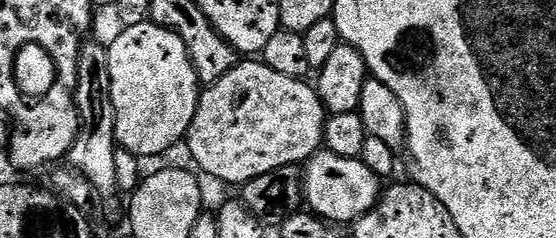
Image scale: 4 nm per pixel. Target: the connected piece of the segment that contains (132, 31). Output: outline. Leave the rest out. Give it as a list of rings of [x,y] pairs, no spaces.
[[[143,22],[132,26],[131,28],[122,28],[119,36],[108,44],[108,74],[110,75],[110,93],[112,94],[112,110],[116,114],[116,144],[123,153],[131,152],[134,156],[162,156],[169,148],[174,148],[178,143],[187,139],[190,127],[192,126],[192,118],[196,118],[196,110],[198,109],[198,98],[200,95],[200,85],[198,83],[198,75],[194,69],[194,64],[190,61],[188,50],[184,46],[184,42],[180,42],[180,38],[172,30],[162,28],[153,22]]]

